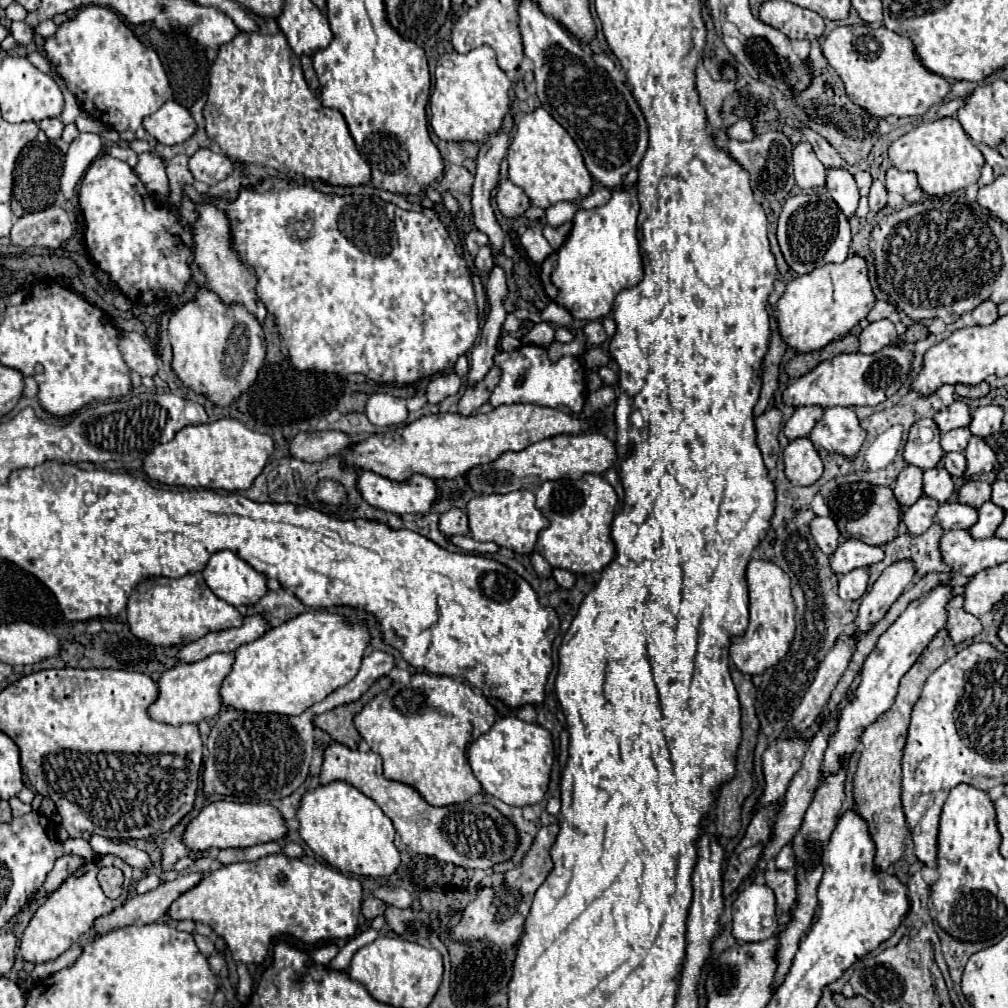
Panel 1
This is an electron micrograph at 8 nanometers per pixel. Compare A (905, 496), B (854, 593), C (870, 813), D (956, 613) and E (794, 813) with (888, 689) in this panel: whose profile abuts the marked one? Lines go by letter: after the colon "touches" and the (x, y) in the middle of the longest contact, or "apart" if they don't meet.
A: apart
B: apart
C: touches (895, 694)
D: touches (947, 612)
E: touches (828, 741)

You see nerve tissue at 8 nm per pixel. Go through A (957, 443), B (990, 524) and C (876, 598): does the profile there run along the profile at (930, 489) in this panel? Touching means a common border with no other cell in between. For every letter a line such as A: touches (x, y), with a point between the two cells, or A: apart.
A: apart
B: apart
C: apart

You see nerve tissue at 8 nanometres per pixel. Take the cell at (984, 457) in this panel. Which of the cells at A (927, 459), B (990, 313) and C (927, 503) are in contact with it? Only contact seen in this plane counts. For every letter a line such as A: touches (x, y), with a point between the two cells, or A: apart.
A: apart
B: apart
C: apart

